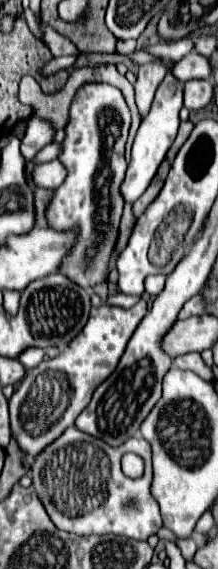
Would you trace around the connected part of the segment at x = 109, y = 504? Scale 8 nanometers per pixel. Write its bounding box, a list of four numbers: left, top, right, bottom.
[30,428,162,540]

